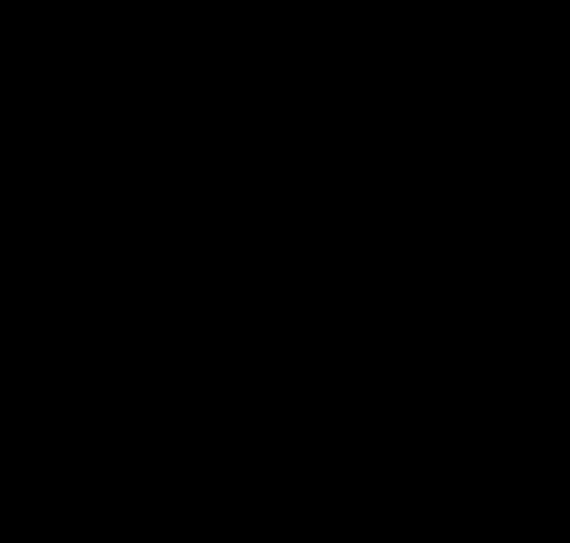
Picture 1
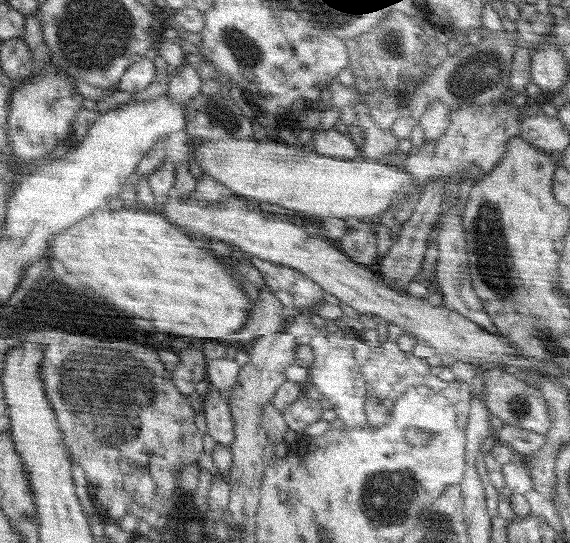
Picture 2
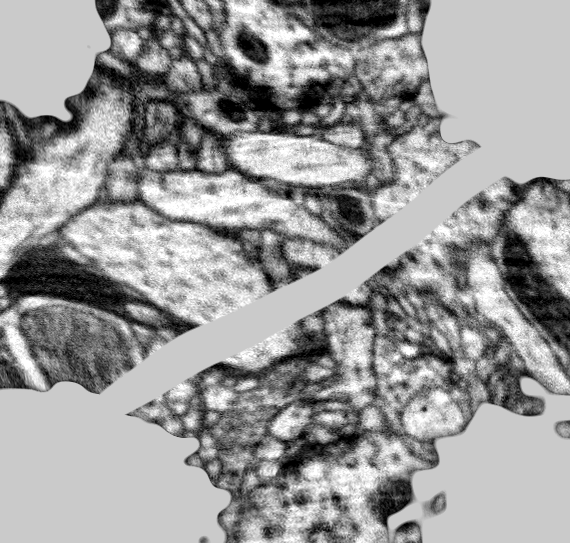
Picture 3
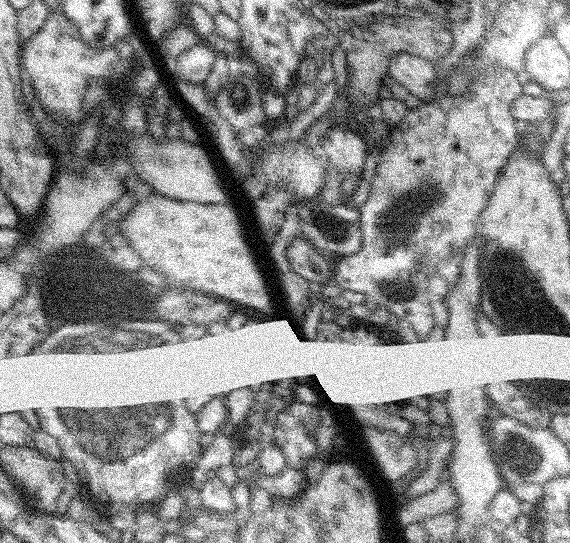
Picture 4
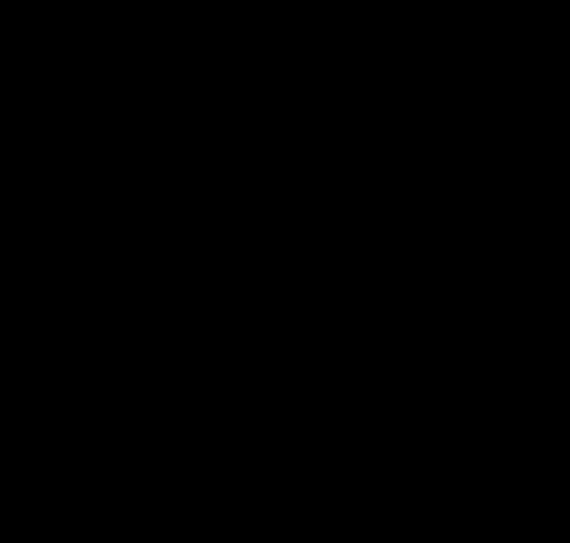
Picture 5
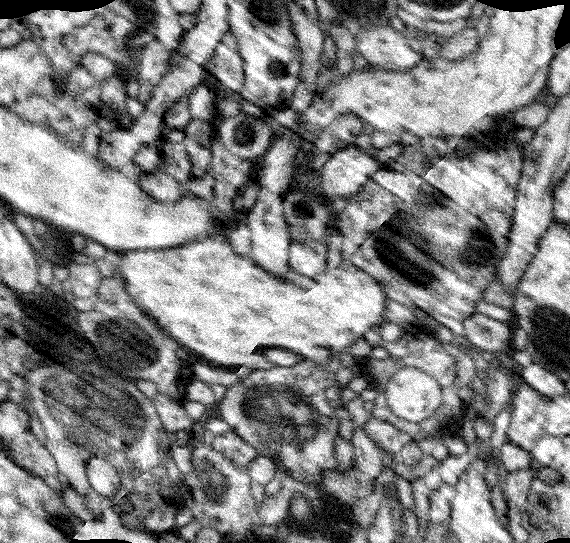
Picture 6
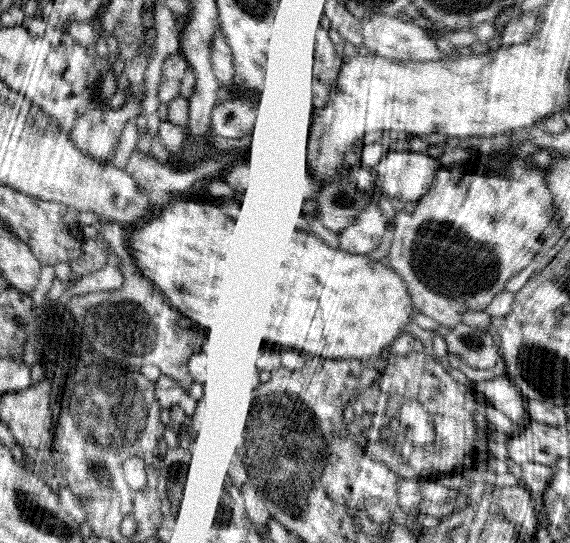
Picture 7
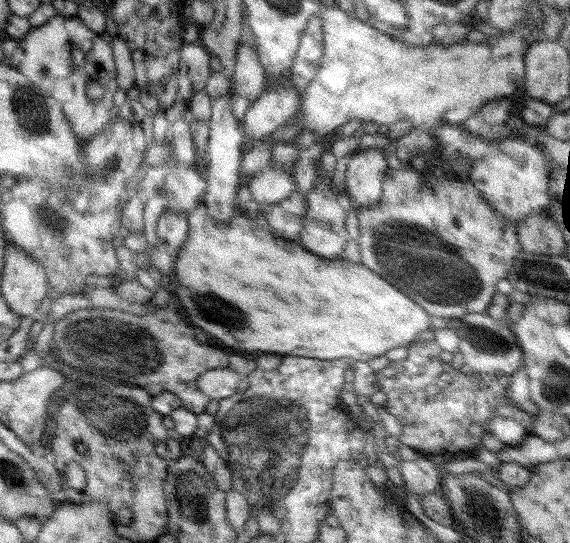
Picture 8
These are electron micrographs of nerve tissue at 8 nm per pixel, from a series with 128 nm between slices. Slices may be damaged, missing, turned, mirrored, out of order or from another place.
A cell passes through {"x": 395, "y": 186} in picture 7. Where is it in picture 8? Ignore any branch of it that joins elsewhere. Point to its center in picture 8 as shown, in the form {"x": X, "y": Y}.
{"x": 367, "y": 170}

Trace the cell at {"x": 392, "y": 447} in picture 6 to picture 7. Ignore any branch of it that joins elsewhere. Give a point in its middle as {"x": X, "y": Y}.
{"x": 290, "y": 434}

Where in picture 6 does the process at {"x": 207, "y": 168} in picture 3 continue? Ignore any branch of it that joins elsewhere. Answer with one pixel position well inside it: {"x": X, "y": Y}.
{"x": 199, "y": 135}

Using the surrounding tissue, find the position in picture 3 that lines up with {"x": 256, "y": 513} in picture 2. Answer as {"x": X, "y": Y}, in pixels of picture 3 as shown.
{"x": 239, "y": 523}

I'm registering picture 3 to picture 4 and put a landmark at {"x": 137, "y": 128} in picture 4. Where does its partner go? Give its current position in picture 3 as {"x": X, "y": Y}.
{"x": 102, "y": 137}

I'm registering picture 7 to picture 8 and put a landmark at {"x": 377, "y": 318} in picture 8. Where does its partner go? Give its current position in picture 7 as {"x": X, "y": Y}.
{"x": 388, "y": 311}

